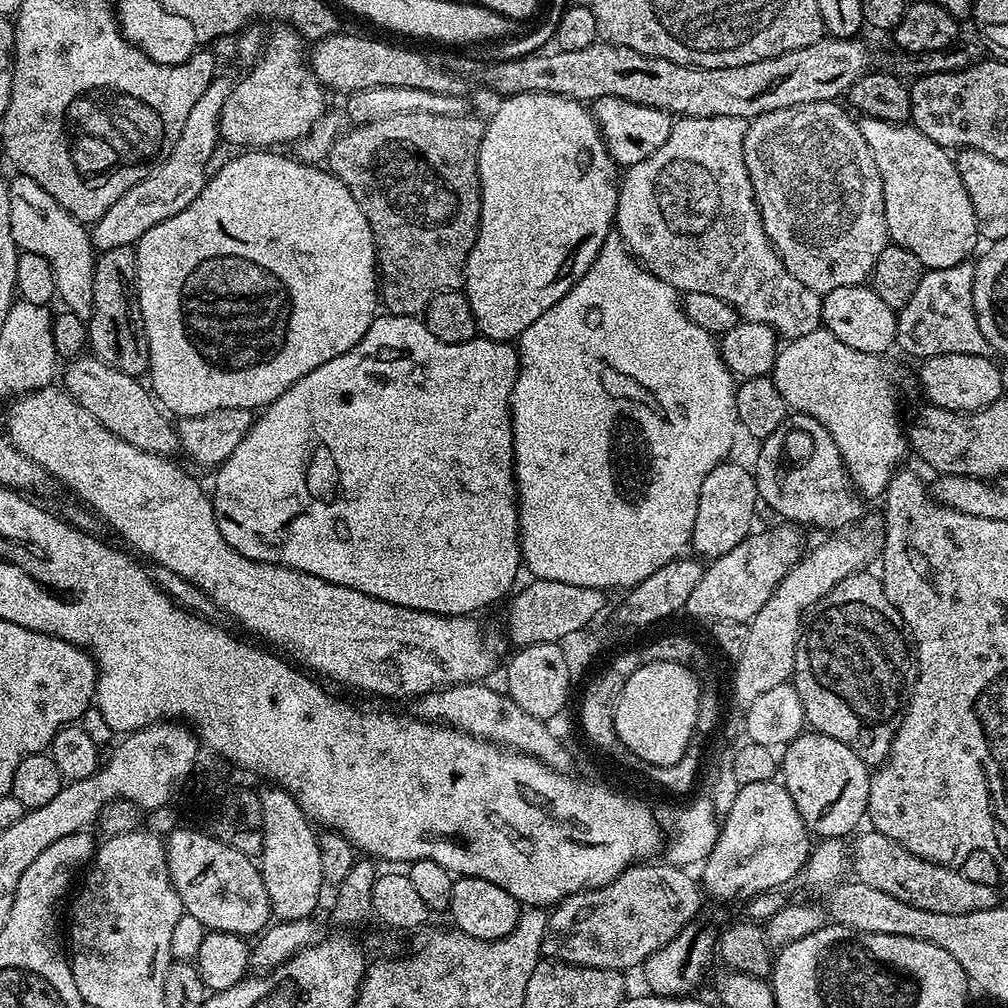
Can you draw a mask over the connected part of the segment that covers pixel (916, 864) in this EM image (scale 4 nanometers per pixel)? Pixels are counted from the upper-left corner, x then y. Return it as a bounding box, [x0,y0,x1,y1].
[854,830,997,914]

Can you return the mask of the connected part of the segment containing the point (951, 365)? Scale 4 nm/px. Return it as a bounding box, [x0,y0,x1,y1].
[920,354,1004,412]

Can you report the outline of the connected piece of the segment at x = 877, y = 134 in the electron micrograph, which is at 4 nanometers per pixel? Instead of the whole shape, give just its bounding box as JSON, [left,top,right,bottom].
[860,117,976,269]

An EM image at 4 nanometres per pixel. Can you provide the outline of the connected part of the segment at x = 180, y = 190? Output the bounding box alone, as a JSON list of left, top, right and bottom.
[90,74,233,253]

